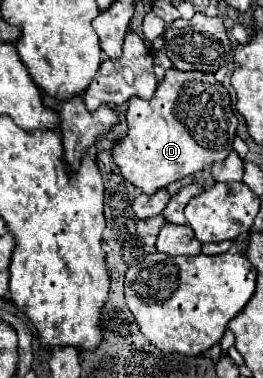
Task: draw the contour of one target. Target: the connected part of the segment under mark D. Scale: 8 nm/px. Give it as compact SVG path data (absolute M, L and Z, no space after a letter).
M175 68L167 70L151 100L131 98L127 102L127 124L129 132L123 140L119 140L119 144L115 144L113 160L119 166L123 178L149 196L179 178L191 176L219 160L225 160L233 150L233 140L237 136L237 116L231 110L231 98L225 86L219 84L213 74L181 72Z

